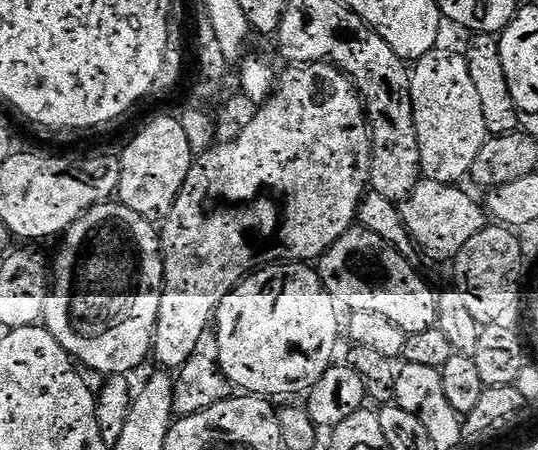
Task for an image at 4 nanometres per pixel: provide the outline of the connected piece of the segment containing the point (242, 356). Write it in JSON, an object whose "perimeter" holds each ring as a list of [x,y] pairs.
{"perimeter":[[[276,264],[269,265],[266,268],[258,269],[252,274],[248,274],[235,289],[228,292],[225,300],[221,300],[219,309],[213,319],[213,334],[215,330],[215,346],[219,349],[217,353],[217,361],[223,369],[225,377],[231,374],[228,378],[230,381],[235,378],[231,384],[232,387],[237,382],[243,382],[245,386],[251,386],[247,392],[251,396],[272,396],[271,394],[299,394],[310,391],[311,387],[318,382],[319,377],[330,368],[331,357],[333,356],[334,344],[340,341],[341,338],[341,322],[339,326],[339,318],[335,315],[337,311],[337,303],[332,300],[327,289],[324,288],[323,282],[319,279],[318,273],[310,265],[307,264]]]}

